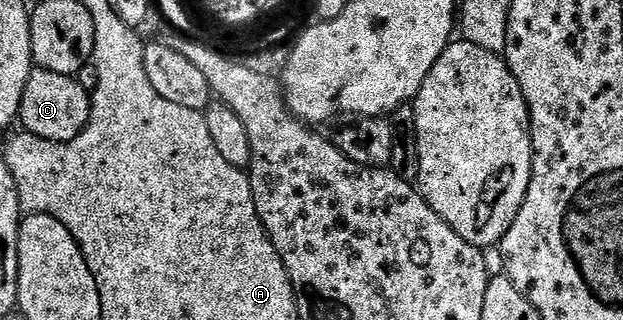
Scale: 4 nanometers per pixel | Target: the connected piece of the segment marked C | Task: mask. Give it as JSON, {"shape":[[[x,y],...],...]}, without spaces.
{"shape":[[[33,68],[30,79],[26,79],[26,91],[22,91],[18,121],[23,132],[33,133],[47,141],[69,141],[77,137],[90,119],[92,98],[89,90],[84,90],[76,81],[78,80],[75,76]]]}

